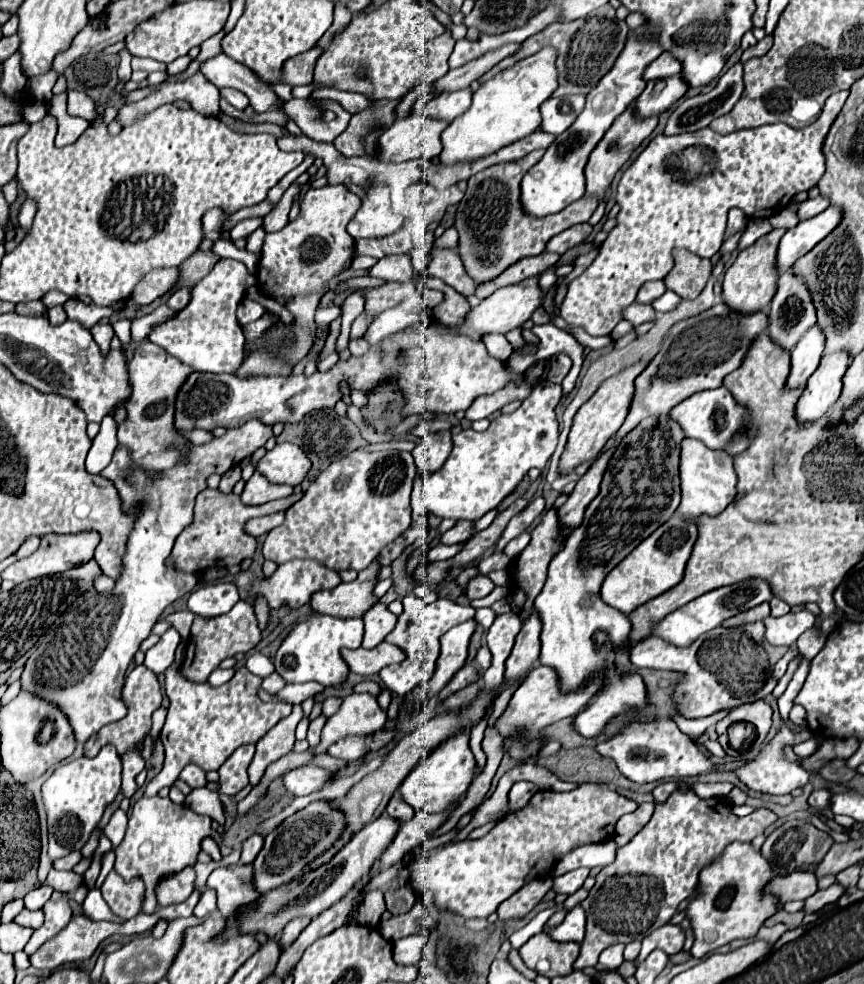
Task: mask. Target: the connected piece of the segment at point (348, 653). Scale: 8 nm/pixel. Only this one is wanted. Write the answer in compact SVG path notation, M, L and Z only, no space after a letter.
M380 642L376 648L370 648L370 650L364 650L364 648L346 650L346 648L342 648L342 658L352 672L370 676L370 674L378 674L384 666L402 662L404 652L398 646L392 646L388 642Z

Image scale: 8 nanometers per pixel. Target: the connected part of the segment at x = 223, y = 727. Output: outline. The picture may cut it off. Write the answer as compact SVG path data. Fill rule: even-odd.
M238 668L232 680L226 684L212 688L208 682L204 684L194 684L190 680L184 680L178 670L166 670L166 696L170 698L170 708L164 724L164 734L160 734L160 740L166 750L166 760L164 768L144 786L144 796L156 796L158 790L164 786L172 786L172 782L178 778L182 768L186 764L198 764L200 768L208 770L218 770L220 764L242 744L256 744L272 726L276 726L282 718L286 718L292 712L290 704L268 704L258 698L258 690L262 686L262 678L254 676L248 672L248 668Z

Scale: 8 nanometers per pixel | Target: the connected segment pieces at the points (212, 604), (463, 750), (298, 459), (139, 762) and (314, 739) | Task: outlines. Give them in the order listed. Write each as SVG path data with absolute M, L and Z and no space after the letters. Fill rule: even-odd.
M216 582L212 586L202 586L194 590L188 598L188 610L200 616L220 616L226 614L240 600L238 588L232 582Z
M462 728L456 734L448 736L442 744L438 744L404 778L404 782L398 788L402 798L408 804L412 804L414 808L424 810L428 814L440 812L440 810L448 808L450 804L454 804L458 798L462 798L466 794L470 782L474 780L474 768L476 768L476 760L474 760L474 754L472 754L468 742L470 742L470 728Z
M282 442L268 450L264 458L258 460L256 470L262 472L274 484L296 486L308 474L310 460L296 444Z
M132 748L130 752L122 754L122 788L124 788L124 794L126 798L130 798L134 792L136 792L136 774L144 770L144 756L142 756L142 750L140 748Z
M321 714L309 724L306 739L309 742L310 747L317 746L320 742L319 724L321 724L321 718L326 717Z

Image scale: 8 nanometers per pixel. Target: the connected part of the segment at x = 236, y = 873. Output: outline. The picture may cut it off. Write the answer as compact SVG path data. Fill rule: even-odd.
M234 864L216 868L210 878L208 886L218 894L218 910L230 918L234 916L240 906L250 904L258 898L258 892L252 884L252 864Z

